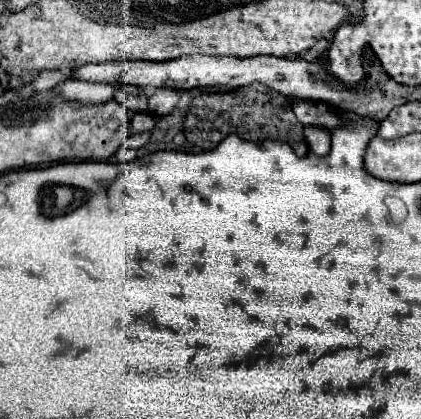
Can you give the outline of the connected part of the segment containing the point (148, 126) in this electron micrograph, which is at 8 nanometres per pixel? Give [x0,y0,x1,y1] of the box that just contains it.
[130,112,160,134]

